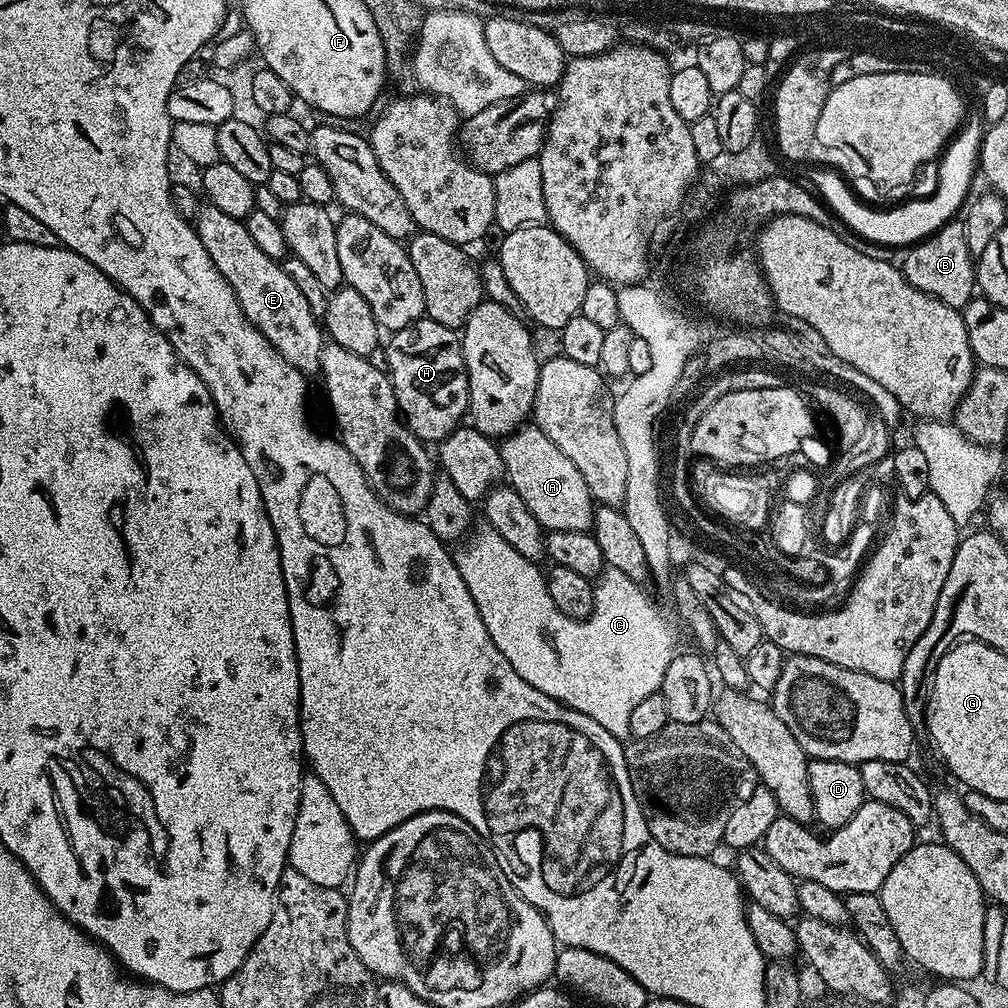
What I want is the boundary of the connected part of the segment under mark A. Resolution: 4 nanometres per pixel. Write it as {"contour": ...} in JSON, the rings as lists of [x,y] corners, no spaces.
{"contour":[[[528,422],[499,441],[498,449],[504,463],[504,474],[507,483],[526,502],[530,514],[548,532],[554,530],[578,530],[587,532],[592,527],[594,501],[582,478],[578,466],[542,434],[535,423]]]}

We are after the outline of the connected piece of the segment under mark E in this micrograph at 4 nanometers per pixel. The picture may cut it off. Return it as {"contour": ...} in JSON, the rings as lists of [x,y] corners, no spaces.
{"contour":[[[205,203],[194,221],[198,238],[202,238],[202,246],[206,246],[206,254],[210,254],[210,262],[218,266],[218,274],[230,282],[230,290],[238,298],[238,306],[250,318],[250,322],[294,366],[305,374],[319,373],[322,350],[326,343],[322,324],[310,310],[305,296],[299,292],[294,278],[286,274],[283,263],[274,258],[266,258],[262,250],[258,250],[254,238],[250,238],[250,230],[245,221],[230,218],[230,214],[222,214],[213,204]]]}

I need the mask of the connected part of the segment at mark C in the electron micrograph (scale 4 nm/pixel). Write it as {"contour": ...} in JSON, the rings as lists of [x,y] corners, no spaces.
{"contour":[[[487,526],[478,528],[463,541],[464,549],[460,553],[457,551],[454,559],[458,574],[462,574],[462,582],[466,582],[470,590],[474,606],[478,606],[478,614],[482,614],[482,622],[486,622],[490,638],[494,638],[494,646],[506,654],[506,662],[510,662],[510,666],[514,666],[518,675],[526,678],[534,690],[542,690],[542,694],[567,708],[586,714],[586,718],[594,718],[598,726],[606,726],[610,734],[622,742],[627,741],[634,706],[660,690],[666,666],[670,666],[673,656],[677,655],[676,636],[672,633],[673,621],[664,617],[663,610],[640,589],[643,587],[637,581],[622,574],[622,570],[610,567],[605,567],[595,581],[592,613],[584,620],[566,618],[566,614],[562,614],[562,610],[558,610],[550,599],[542,568],[540,572],[541,565],[535,560],[522,558],[522,554],[518,554],[510,542],[503,540],[498,530]]]}

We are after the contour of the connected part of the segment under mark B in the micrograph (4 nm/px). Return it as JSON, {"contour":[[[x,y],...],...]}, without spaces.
{"contour":[[[953,219],[921,242],[911,245],[902,271],[910,286],[914,286],[919,292],[946,302],[946,306],[963,310],[978,292],[976,266],[974,257],[970,254],[970,246],[966,246],[963,219]]]}

